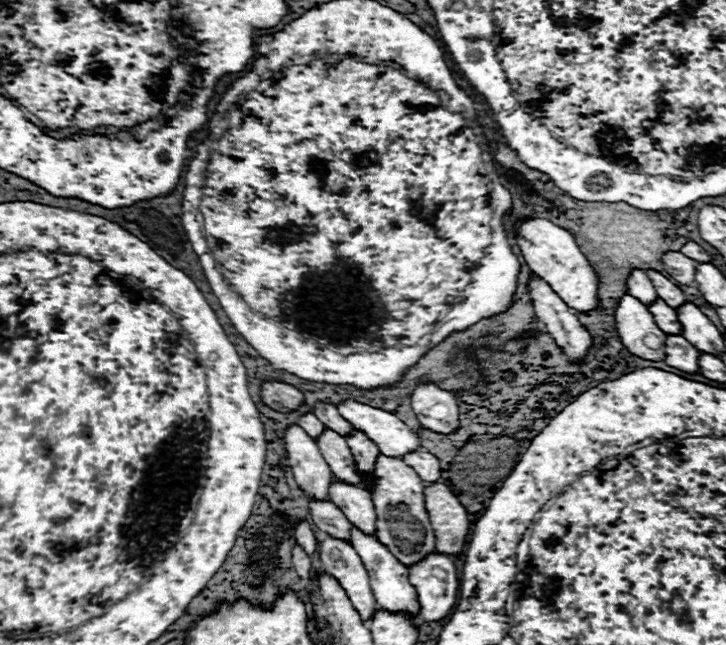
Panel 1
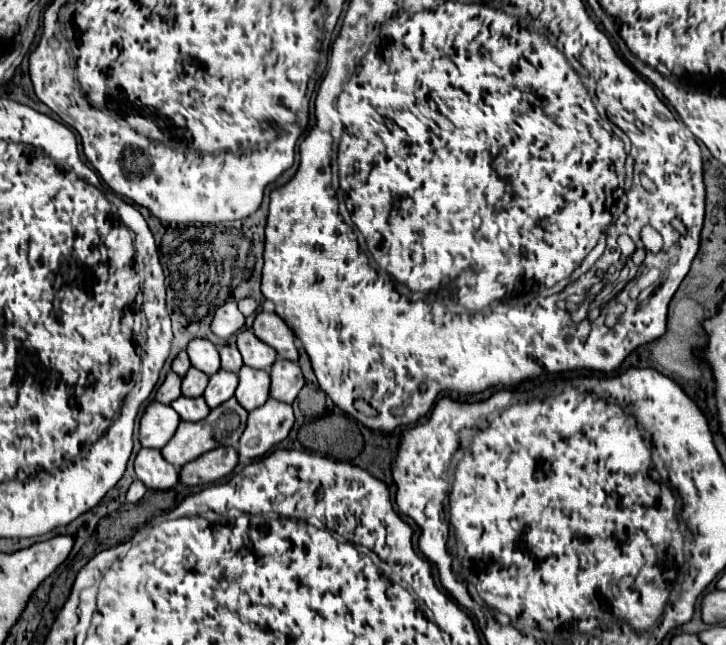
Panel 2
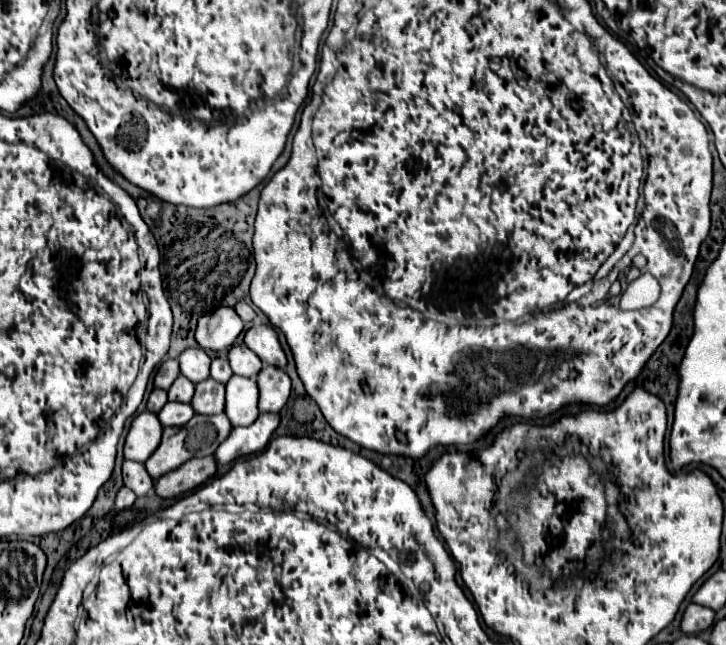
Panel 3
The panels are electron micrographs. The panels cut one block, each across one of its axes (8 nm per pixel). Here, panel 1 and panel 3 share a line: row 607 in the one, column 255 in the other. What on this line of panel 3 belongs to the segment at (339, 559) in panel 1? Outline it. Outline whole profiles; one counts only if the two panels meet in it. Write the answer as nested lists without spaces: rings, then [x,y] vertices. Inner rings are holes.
[[[246,344],[232,346],[228,352],[228,360],[230,360],[232,372],[238,376],[256,378],[258,372],[262,370],[262,360]]]

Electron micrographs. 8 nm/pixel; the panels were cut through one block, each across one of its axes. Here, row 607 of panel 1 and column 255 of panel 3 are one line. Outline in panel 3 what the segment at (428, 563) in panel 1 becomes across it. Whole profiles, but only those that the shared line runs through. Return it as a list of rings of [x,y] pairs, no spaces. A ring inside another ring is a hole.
[[[262,412],[254,424],[232,428],[232,434],[226,438],[224,444],[218,446],[214,454],[218,464],[230,464],[236,462],[238,458],[258,454],[260,450],[264,450],[272,434],[276,432],[278,424],[280,424],[280,414]]]

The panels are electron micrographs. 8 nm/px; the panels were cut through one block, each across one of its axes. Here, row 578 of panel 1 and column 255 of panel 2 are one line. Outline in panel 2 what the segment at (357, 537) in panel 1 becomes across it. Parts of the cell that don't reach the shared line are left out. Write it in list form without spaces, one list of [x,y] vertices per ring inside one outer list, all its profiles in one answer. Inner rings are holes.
[[[242,366],[238,372],[238,388],[234,396],[240,402],[240,406],[244,406],[244,410],[252,412],[268,400],[268,386],[270,374],[266,370]]]

